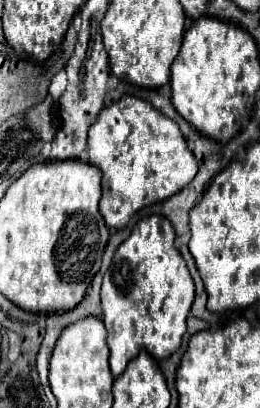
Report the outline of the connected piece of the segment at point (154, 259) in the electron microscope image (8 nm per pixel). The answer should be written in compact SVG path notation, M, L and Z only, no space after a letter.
M147 216L143 218L131 232L131 236L117 248L109 270L103 276L101 286L101 310L103 324L107 328L107 344L109 344L109 368L113 378L119 378L131 358L135 358L141 350L147 350L155 360L169 358L181 346L185 334L185 320L191 310L195 296L193 278L175 248L175 230L167 218Z

